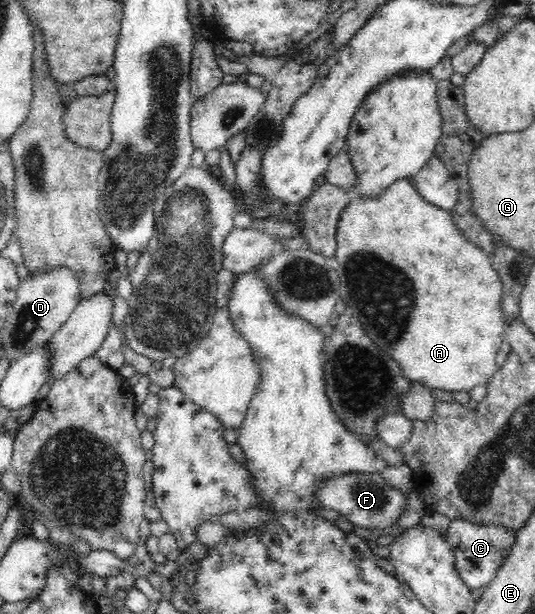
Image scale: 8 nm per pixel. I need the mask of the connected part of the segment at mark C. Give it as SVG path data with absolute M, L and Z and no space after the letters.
M453 519L445 535L456 559L456 568L467 587L485 589L496 576L516 540L516 533L502 525L475 525L466 519Z

